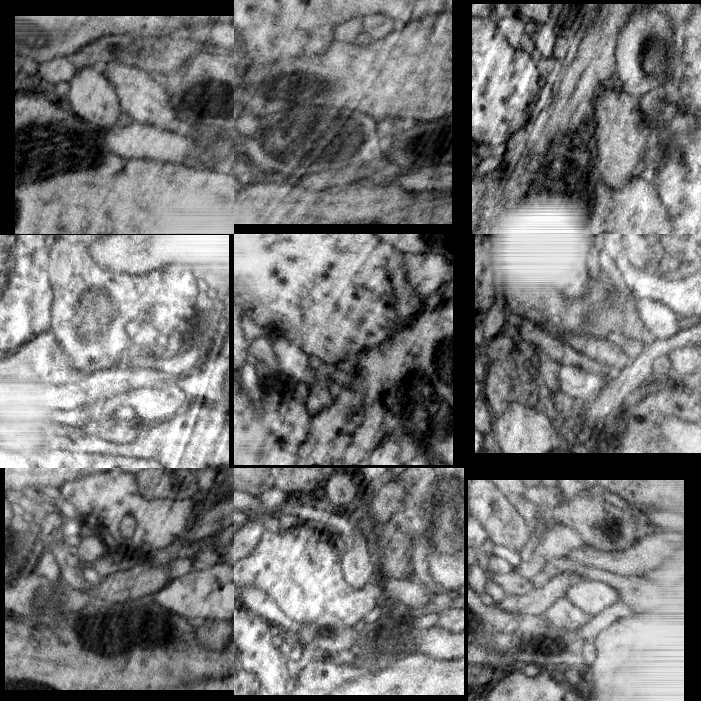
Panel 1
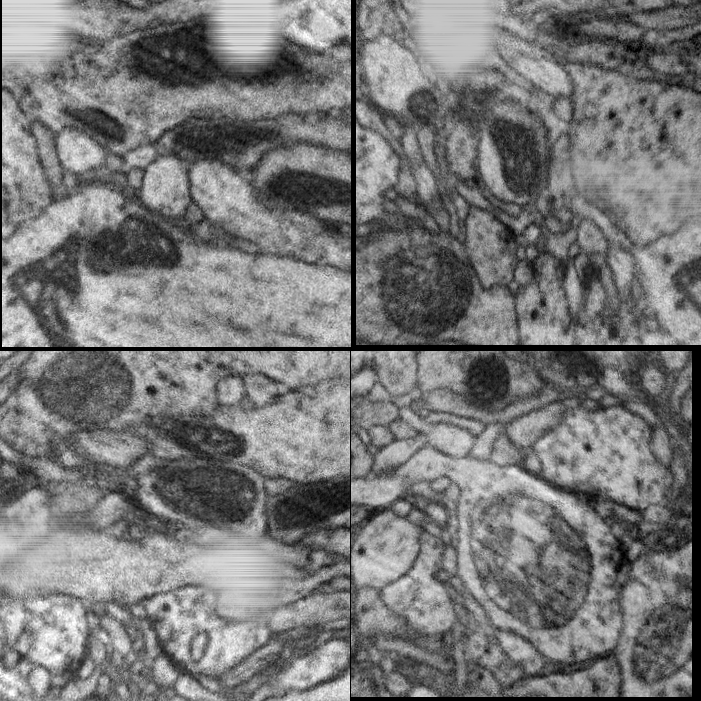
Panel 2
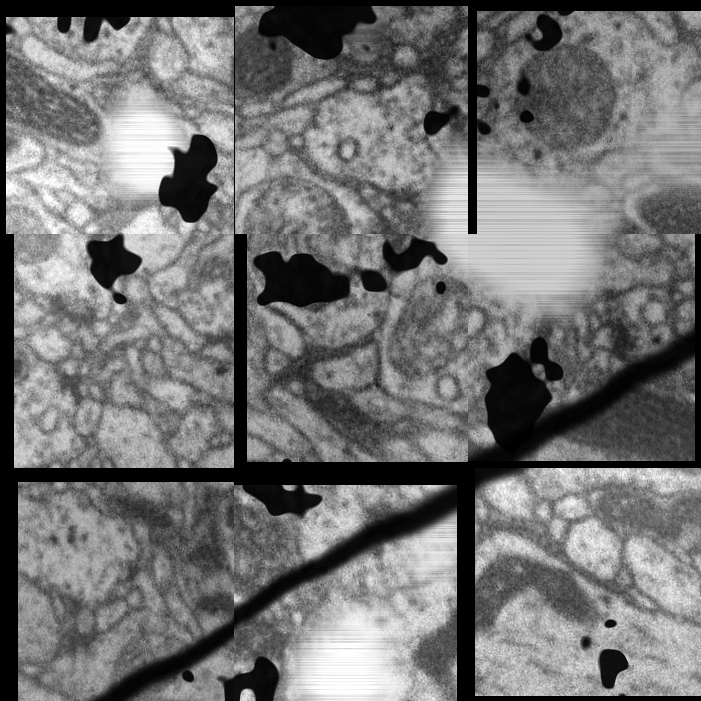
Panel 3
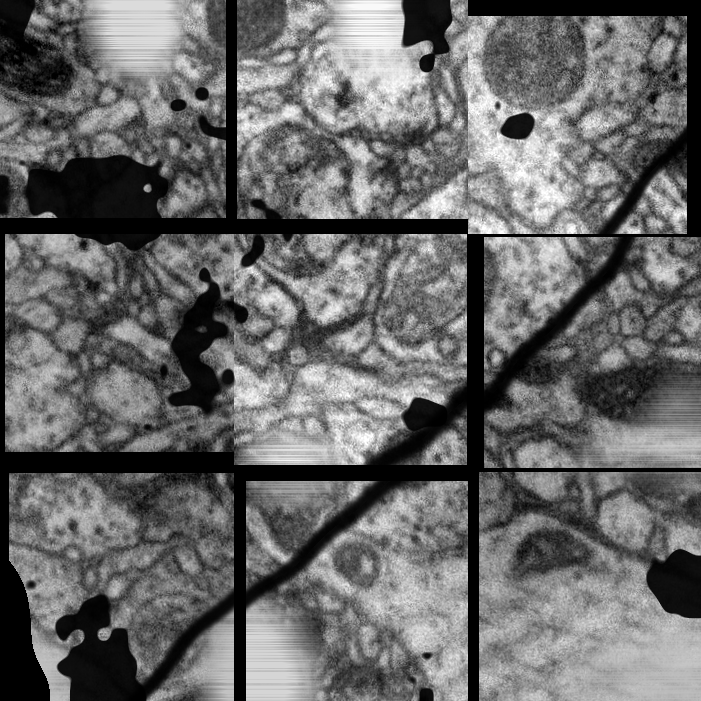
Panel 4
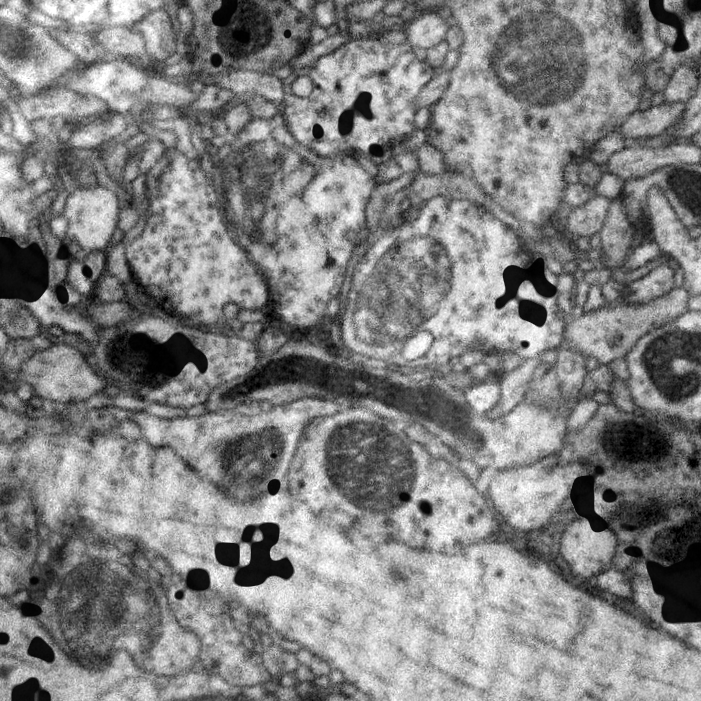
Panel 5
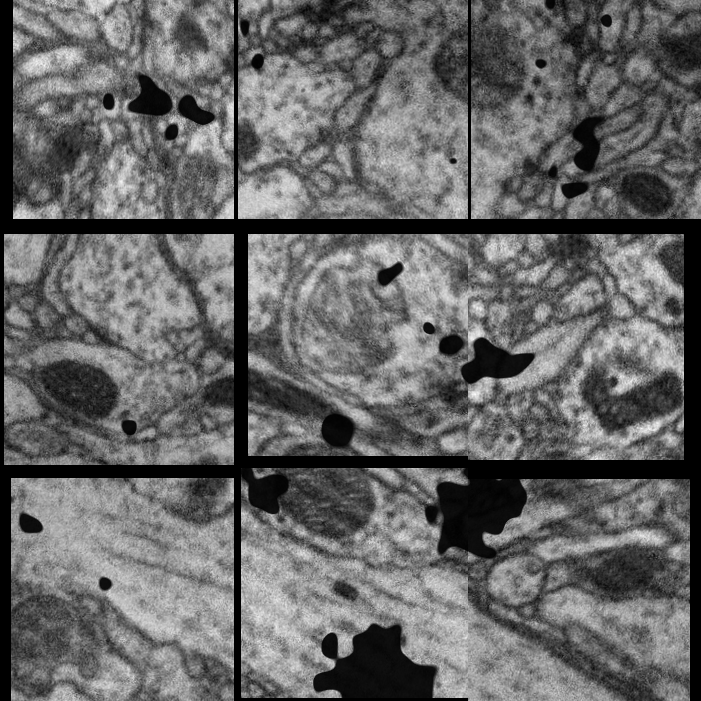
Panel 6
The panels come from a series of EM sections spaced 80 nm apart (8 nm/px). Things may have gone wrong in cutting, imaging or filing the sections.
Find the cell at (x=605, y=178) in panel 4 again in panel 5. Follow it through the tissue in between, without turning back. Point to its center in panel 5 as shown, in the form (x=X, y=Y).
(x=633, y=162)

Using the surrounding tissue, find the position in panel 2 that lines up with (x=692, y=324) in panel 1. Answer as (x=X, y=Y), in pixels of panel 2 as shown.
(x=562, y=669)

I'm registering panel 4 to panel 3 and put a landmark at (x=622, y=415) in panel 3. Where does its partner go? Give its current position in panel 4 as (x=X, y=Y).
(x=665, y=392)

